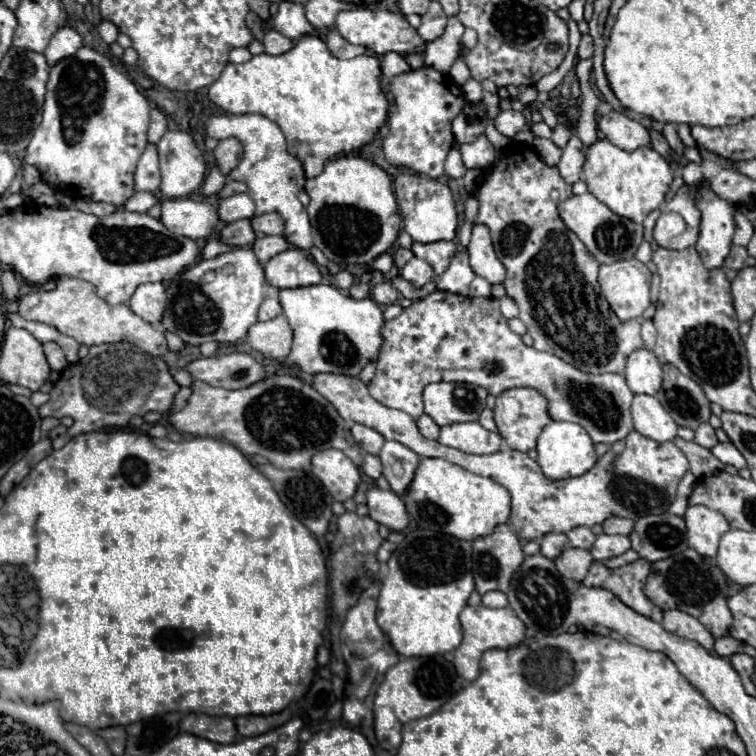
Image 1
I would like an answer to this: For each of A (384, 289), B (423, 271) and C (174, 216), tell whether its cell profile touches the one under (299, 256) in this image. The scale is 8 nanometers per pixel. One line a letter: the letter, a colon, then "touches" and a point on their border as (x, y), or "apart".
A: apart
B: apart
C: apart

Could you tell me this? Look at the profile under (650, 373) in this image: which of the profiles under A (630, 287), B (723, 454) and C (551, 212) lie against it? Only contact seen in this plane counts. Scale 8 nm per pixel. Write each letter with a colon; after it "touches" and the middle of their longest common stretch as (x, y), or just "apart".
A: apart
B: apart
C: touches (631, 353)

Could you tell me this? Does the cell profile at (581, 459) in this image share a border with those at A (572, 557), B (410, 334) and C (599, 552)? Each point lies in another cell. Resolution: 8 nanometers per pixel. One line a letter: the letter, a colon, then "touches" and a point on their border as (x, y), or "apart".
A: apart
B: touches (580, 425)
C: apart

